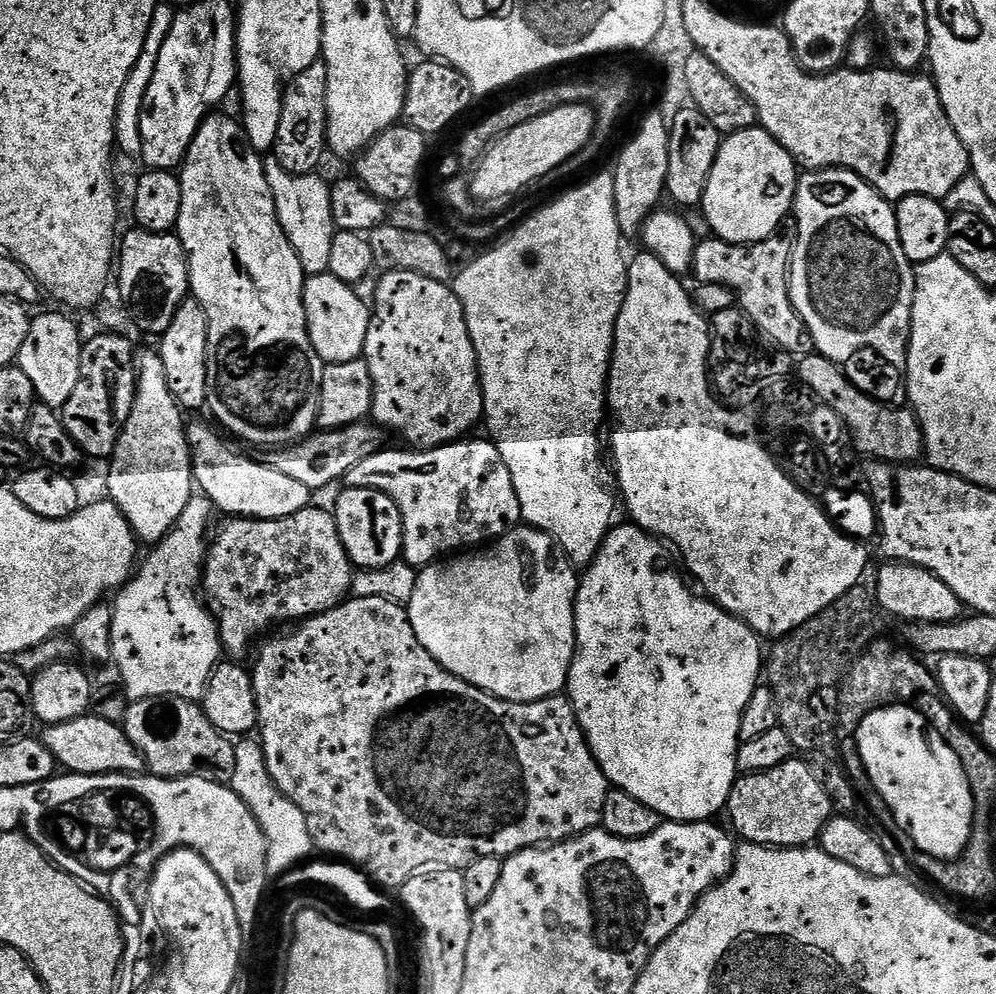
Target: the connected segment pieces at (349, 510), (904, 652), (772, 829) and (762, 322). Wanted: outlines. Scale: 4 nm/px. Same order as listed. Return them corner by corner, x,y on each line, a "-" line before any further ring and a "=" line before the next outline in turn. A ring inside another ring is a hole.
345,487
336,500
334,515
342,546
357,569
385,568
397,563
404,550
400,505
384,492
373,488
=
877,638
864,649
863,654
852,663
847,676
842,681
843,691
840,693
840,711
838,713
838,723
836,735
841,741
853,739
856,735
856,727
861,724
868,715
879,708
890,708
890,696
896,698
896,682
916,682
918,680
926,686
926,692
937,691
938,685
933,669
920,670
925,663
915,651
909,652
907,647
901,646
898,656
892,650
891,639
-
922,674
922,678
920,678
=
803,759
787,760
782,766
765,772
749,772
737,779
736,785
726,805
726,816
732,819
731,827
736,827
735,835
750,844
767,844
770,848
807,848
819,841
820,832
834,815
834,805
822,782
813,774
=
774,235
769,240
763,240
757,244
731,244
719,238
701,239
696,245
696,253
692,255
691,275
697,276
696,280
701,284
721,284
731,288
738,301
739,311
749,316
752,319
752,327
757,328
761,337
775,345
781,353
808,354
814,348
812,337
808,335
808,329
805,328
802,318
794,310
788,289
790,244
789,241
780,239
779,235

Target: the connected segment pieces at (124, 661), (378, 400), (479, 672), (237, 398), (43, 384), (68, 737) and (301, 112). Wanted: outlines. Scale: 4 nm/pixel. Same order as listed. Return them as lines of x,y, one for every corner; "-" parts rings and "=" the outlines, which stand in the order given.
194,494
186,510
182,510
182,518
174,522
172,529
149,551
152,553
145,560
143,557
138,571
115,597
117,600
112,604
111,663
116,664
120,671
120,680
124,683
122,692
129,701
159,696
199,701
208,689
208,679
212,677
216,665
221,663
220,625
202,599
202,573
204,559
208,556
212,515
212,501
203,494
=
384,272
381,275
380,285
376,288
376,308
374,304
374,315
368,321
368,333
364,343
364,354
362,359
368,363
370,378
374,386
374,398
372,399
371,419
375,421
381,429
393,428
400,432
400,436
405,445
416,450
426,448
437,448
443,444
453,443
461,438
467,437
468,432
475,424
481,423
484,415
484,392
480,388
480,370
476,366
476,351
474,342
470,338
470,330
466,326
464,317
464,307
460,299
456,297
455,291
445,281
426,278
422,274
413,272
=
517,526
511,528
505,536
495,542
481,547
479,550
469,551
467,554
457,555
455,558
445,559
419,569
414,594
406,602
410,626
414,626
414,634
418,634
418,642
426,646
428,653
439,662
447,672
461,676
474,687
496,696
499,700
510,702
534,702
545,700
551,696
561,695
568,687
568,671
572,668
572,659
576,656
576,590
578,587
578,572
568,555
560,549
556,539
546,534
541,528
531,526
=
209,114
204,117
200,124
200,128
194,134
194,142
190,142
188,153
184,155
184,162
179,169
178,175
180,185
182,186
182,210
178,214
178,222
176,223
174,232
179,236
182,246
184,247
184,255
188,257
188,283
190,285
191,295
202,306
202,310
206,310
206,318
208,319
208,402
206,405
207,411
212,411
216,415
215,423
221,429
229,428
236,436
241,436
248,444
276,444
272,446
287,446
295,444
304,439
306,436
311,436
314,429
317,427
316,419
318,418
318,410
320,409
320,387
322,386
322,374
324,373
324,360
316,353
312,345
312,339
308,333
308,319
306,318
306,310
304,309
304,282
306,273
302,262
298,262
298,254
294,254
294,246
290,246
290,242
286,238
286,234
282,230
282,226
278,222
278,214
274,206
274,194
270,194
270,182
266,178
266,170
264,169
264,156
261,153
254,151
252,143
248,141
248,135
244,133
243,123
239,119
236,120
232,116
216,116
220,114
=
63,311
60,312
44,312
41,316
38,314
32,316
32,325
30,326
30,334
26,334
26,342
22,342
22,350
20,351
20,355
18,357
18,367
24,371
26,374
26,378
30,378
30,386
34,386
34,390
36,391
37,401
41,404
49,404
50,407
60,410
63,409
64,403
70,398
70,394
74,394
74,386
78,386
78,374
80,373
80,359
82,358
82,350
84,349
84,345
82,343
82,335
80,336
80,332
76,329
76,324
71,320
68,315
=
99,714
79,716
70,722
54,724
43,729
42,739
56,758
57,765
69,773
94,775
96,773
140,774
145,771
144,758
135,748
119,724
106,721
=
323,59
315,60
302,74
295,76
284,90
282,118
278,122
278,138
272,152
278,158
282,170
292,176
310,176
324,160
328,148
328,111
326,90
328,89
328,67

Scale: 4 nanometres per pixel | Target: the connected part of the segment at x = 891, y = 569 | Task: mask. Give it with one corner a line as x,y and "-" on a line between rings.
884,562
881,565
876,572
874,600
885,617
893,616
896,620
905,620
908,626
952,624
961,619
966,606
958,598
958,594
954,594
954,590
950,590
950,586
942,582
942,578
917,564

